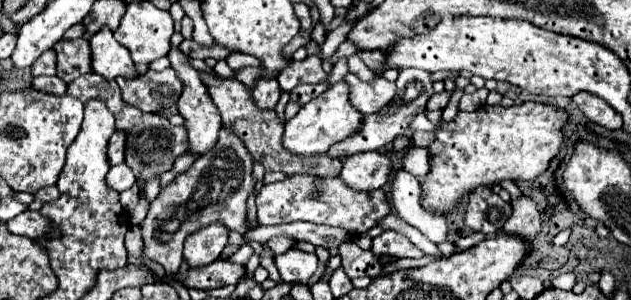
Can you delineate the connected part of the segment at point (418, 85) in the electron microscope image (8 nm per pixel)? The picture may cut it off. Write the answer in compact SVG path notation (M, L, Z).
M402 69L400 71L400 77L396 79L396 97L392 99L392 103L388 103L384 109L380 109L378 113L368 113L362 117L362 125L360 129L346 137L344 141L338 141L334 143L324 155L328 155L330 159L342 159L342 157L350 157L350 155L356 155L356 153L364 153L364 151L376 151L380 147L384 147L386 143L394 141L396 135L402 135L406 133L410 121L414 115L418 113L424 113L426 109L426 101L432 97L434 89L432 89L432 79L430 79L430 73L422 71L422 69Z

